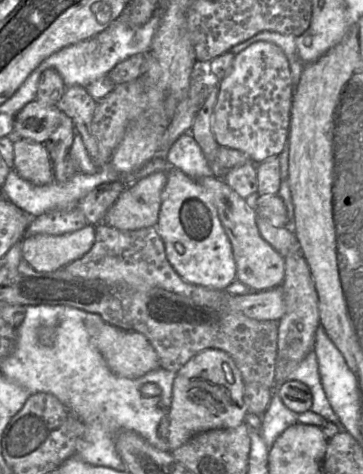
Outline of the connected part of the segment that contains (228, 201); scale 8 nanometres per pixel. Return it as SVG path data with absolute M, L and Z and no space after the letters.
M214 176L203 177L198 183L210 194L217 209L221 224L230 240L236 264L237 279L254 292L262 292L281 285L285 276L285 258L276 251L259 233L257 227L257 214L254 210L252 195L249 198L239 196L222 178Z

